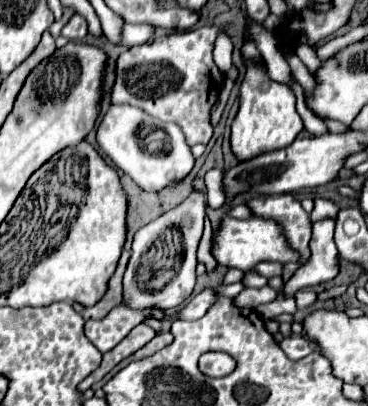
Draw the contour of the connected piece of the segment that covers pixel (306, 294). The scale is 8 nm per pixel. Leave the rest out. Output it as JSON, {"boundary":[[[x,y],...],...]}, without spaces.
{"boundary":[[[303,289],[295,291],[295,301],[297,301],[297,305],[299,305],[301,309],[309,307],[311,303],[315,303],[315,299],[317,299],[317,295],[315,295],[313,291],[303,291]]]}

